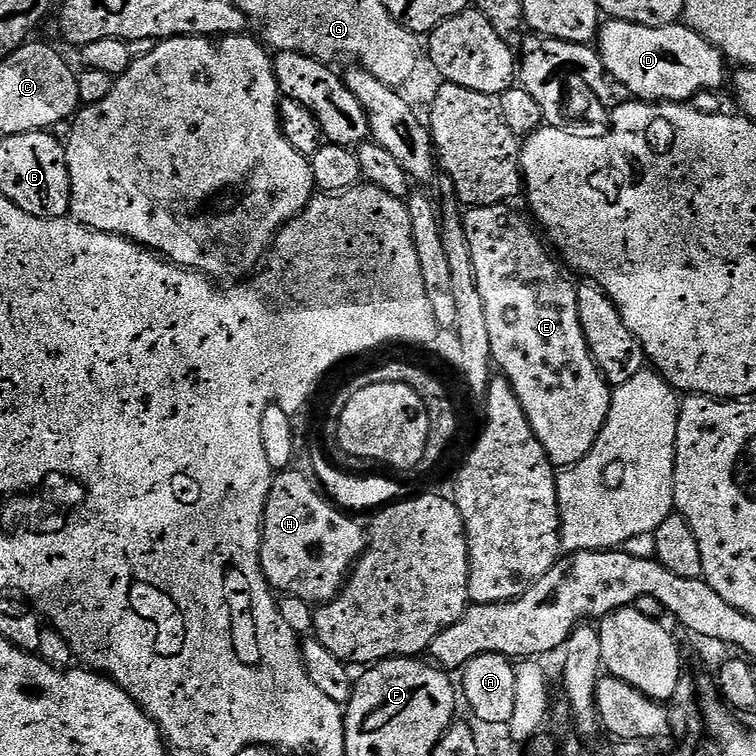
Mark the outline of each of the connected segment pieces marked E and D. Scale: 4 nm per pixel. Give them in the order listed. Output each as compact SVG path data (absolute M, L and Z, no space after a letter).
M495 204L494 206L482 206L481 208L468 208L467 211L463 213L463 222L466 242L469 243L470 258L473 262L473 274L476 276L477 292L481 295L482 306L485 308L486 327L489 331L490 350L492 351L491 359L494 361L497 369L500 367L501 370L504 371L501 372L503 379L509 380L512 384L514 394L518 398L518 402L522 406L522 410L526 414L526 418L530 422L530 426L534 430L538 442L542 442L542 446L552 460L553 465L555 465L557 469L563 470L572 467L572 465L578 463L582 458L586 458L586 454L594 446L594 442L606 422L608 411L612 405L612 388L596 368L596 363L592 360L586 338L582 334L582 326L578 318L578 302L576 301L577 285L575 283L571 284L571 282L560 273L561 265L559 263L556 265L555 262L548 257L548 252L544 249L545 241L543 239L540 241L539 238L536 237L537 229L534 227L533 221L529 219L527 215L525 216L526 217L519 216L519 214L512 209L512 206L508 204Z
M605 19L598 33L598 51L605 73L613 81L616 79L625 84L627 95L637 100L682 104L695 101L699 92L712 92L726 84L724 53L684 22L655 28L625 20Z

